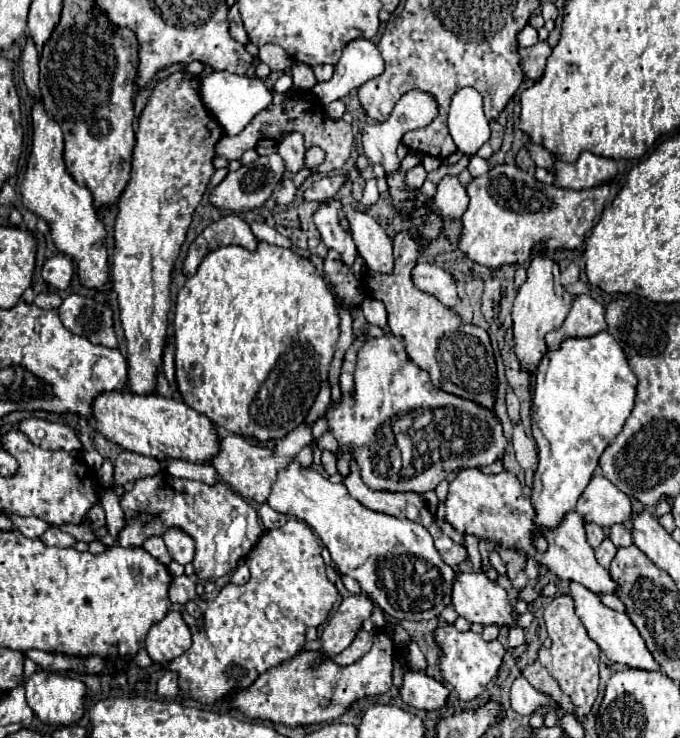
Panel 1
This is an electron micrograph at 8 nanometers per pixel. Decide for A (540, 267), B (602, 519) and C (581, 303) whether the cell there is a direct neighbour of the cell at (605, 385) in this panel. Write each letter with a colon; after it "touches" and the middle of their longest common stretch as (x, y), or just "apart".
A: touches (539, 361)
B: touches (583, 491)
C: touches (575, 336)

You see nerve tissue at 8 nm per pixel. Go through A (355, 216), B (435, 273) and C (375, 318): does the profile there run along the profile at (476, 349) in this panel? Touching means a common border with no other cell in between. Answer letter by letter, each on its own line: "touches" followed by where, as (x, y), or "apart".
A: touches (393, 265)
B: touches (425, 291)
C: touches (385, 308)

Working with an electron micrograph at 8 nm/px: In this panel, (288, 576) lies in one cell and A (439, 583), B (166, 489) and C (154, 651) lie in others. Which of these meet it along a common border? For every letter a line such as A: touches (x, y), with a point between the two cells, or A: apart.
A: touches (309, 526)
B: touches (253, 545)
C: touches (184, 652)

